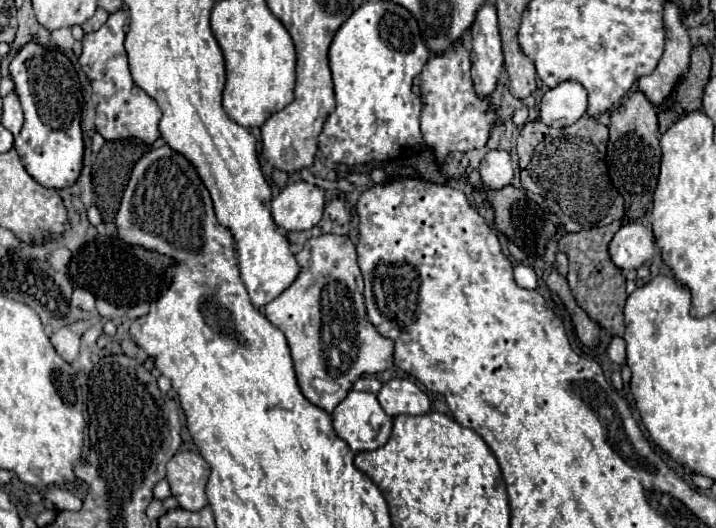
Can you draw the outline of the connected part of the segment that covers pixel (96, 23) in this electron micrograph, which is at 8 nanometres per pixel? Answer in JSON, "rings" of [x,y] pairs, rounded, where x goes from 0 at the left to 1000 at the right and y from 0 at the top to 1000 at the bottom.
{"rings":[[[134,17],[131,32],[126,32],[126,36],[123,36],[123,40],[115,47],[117,63],[126,63],[126,59],[134,59],[134,55],[140,55],[140,51],[148,44],[148,36],[151,36],[151,25],[148,25],[145,17]]]}

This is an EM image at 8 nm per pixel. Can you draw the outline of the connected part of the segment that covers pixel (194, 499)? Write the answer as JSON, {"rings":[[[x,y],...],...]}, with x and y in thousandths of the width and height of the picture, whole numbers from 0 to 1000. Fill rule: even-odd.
{"rings":[[[254,854],[235,873],[235,915],[240,938],[249,945],[254,964],[277,968],[291,956],[288,911],[293,903],[293,881],[279,858]]]}

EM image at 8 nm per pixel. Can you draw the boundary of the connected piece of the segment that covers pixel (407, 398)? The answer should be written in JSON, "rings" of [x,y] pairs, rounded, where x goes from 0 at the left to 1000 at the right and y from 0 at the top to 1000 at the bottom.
{"rings":[[[545,718],[536,725],[528,744],[528,759],[534,775],[547,790],[561,782],[589,786],[601,778],[598,748],[570,718]]]}

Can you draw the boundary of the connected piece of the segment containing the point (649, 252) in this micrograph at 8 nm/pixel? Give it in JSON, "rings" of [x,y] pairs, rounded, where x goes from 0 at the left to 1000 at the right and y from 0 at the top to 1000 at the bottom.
{"rings":[[[874,422],[852,456],[852,491],[863,509],[891,509],[916,479],[913,445],[897,422]]]}

